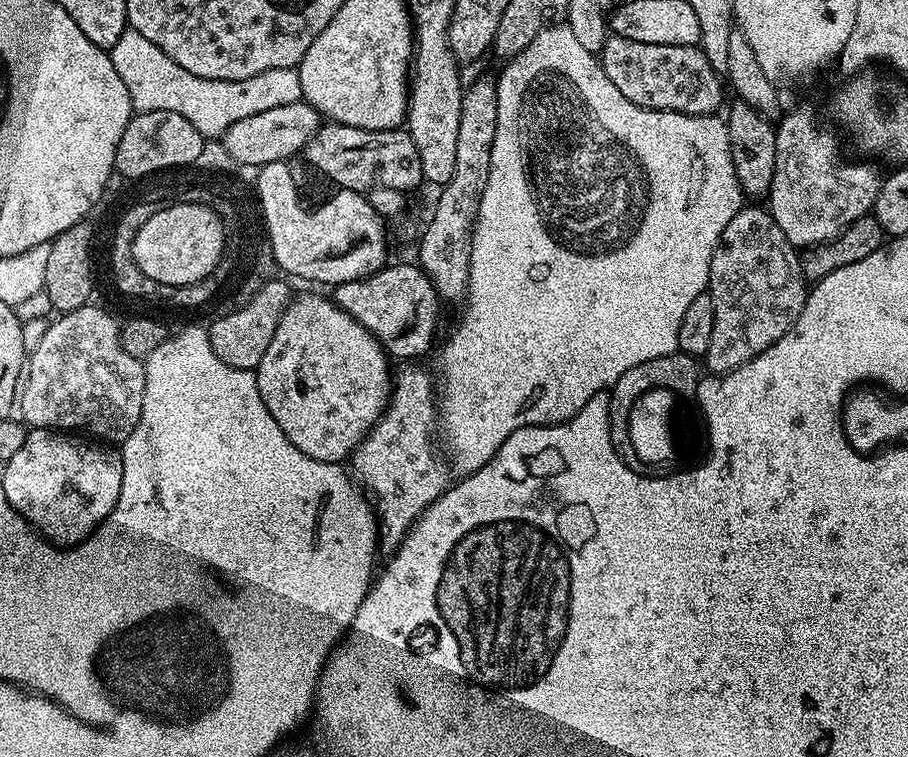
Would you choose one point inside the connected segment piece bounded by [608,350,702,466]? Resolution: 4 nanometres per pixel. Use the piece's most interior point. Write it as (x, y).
(677, 371)

